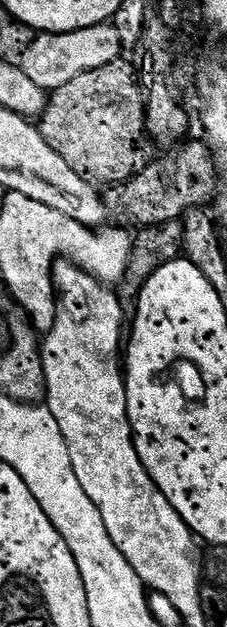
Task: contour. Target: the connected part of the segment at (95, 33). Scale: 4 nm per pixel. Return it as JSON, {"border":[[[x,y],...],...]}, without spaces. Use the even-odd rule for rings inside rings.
{"border":[[[112,22],[87,26],[70,32],[43,32],[34,35],[31,46],[27,46],[27,54],[23,54],[20,67],[35,82],[35,86],[52,90],[59,86],[67,86],[71,78],[79,78],[79,74],[87,74],[87,70],[99,70],[99,66],[107,66],[107,62],[122,59],[123,45],[119,38],[119,30]]]}

